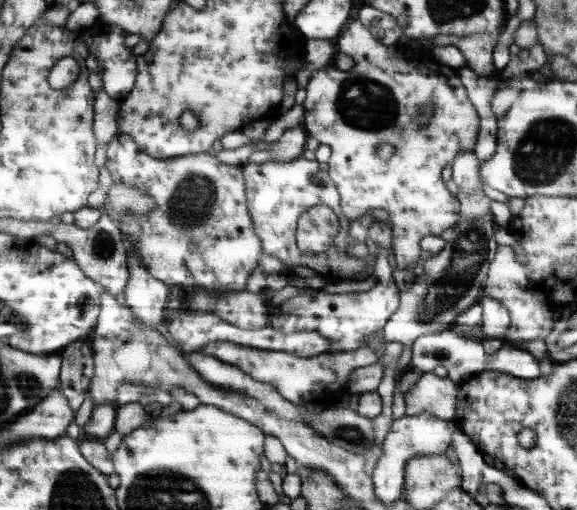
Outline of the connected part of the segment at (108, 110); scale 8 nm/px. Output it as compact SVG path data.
M103 87L98 90L96 104L93 108L93 134L98 146L108 145L118 134L118 117L120 116L121 101L112 99Z

